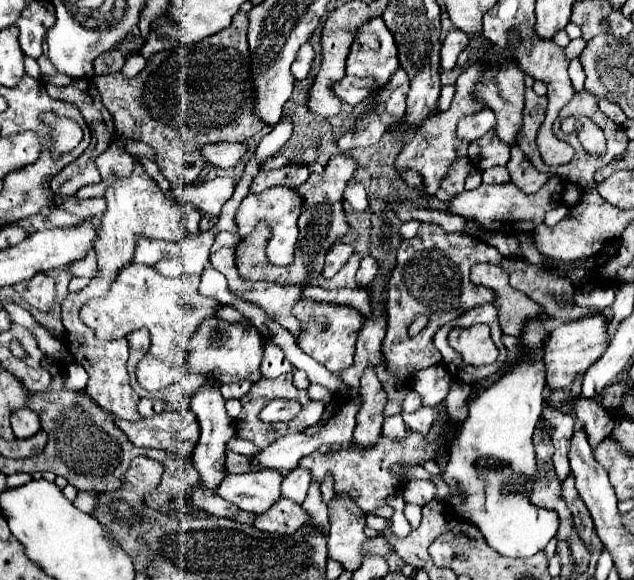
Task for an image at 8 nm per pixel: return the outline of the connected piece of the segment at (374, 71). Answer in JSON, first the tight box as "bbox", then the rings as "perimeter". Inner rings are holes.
{"bbox":[345,20,399,120],"perimeter":[[[369,20],[367,24],[359,26],[357,32],[355,32],[355,40],[351,44],[351,52],[347,56],[347,68],[345,68],[345,72],[351,74],[351,76],[371,76],[377,82],[377,88],[371,92],[371,96],[367,100],[363,100],[361,104],[355,106],[355,112],[353,112],[355,120],[361,120],[363,114],[373,108],[377,92],[381,92],[389,84],[389,80],[391,80],[391,76],[393,76],[393,72],[397,68],[399,68],[397,46],[395,46],[395,40],[393,40],[391,32],[383,24],[383,20]]]}

